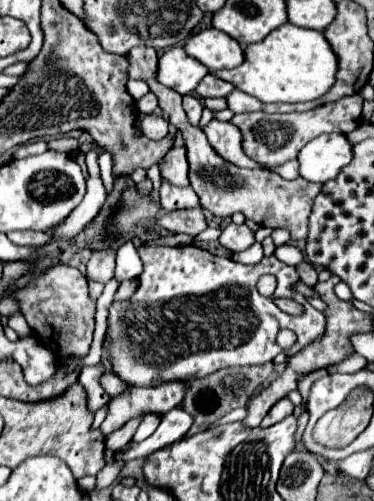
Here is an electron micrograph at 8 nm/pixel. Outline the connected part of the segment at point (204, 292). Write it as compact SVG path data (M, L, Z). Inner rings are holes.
M195 245L185 247L139 247L139 257L143 261L143 271L137 277L139 287L127 301L113 301L107 317L107 339L109 339L109 363L115 375L131 387L157 387L165 381L187 381L191 377L203 377L223 367L235 365L263 365L273 361L277 353L295 355L305 343L317 339L325 329L325 317L321 311L313 309L307 299L295 291L291 285L299 279L295 267L281 263L277 257L263 257L257 265L241 265L231 259L217 259ZM261 275L277 275L277 289L273 297L263 297L257 293L257 281ZM277 297L291 297L303 305L301 315L289 315L275 305ZM279 329L291 329L297 341L289 349L281 349L275 339Z

